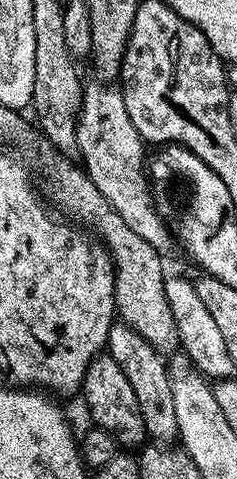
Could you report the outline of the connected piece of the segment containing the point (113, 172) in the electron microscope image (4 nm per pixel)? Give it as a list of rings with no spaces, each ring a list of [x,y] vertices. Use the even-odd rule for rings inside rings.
[[[87,82],[82,88],[82,108],[78,110],[76,129],[77,152],[82,155],[81,166],[92,177],[92,185],[96,185],[96,189],[108,197],[108,205],[120,213],[121,219],[136,234],[144,237],[152,249],[166,253],[170,243],[172,247],[172,231],[154,209],[148,178],[147,148],[140,133],[136,133],[136,125],[132,125],[132,117],[128,117],[128,109],[124,109],[121,90],[109,82],[97,82]]]

